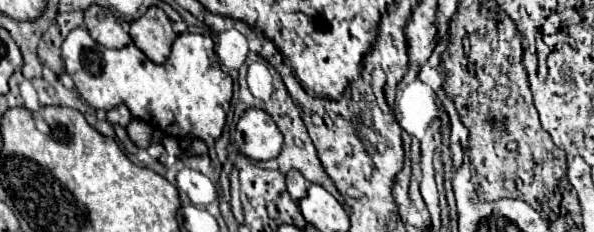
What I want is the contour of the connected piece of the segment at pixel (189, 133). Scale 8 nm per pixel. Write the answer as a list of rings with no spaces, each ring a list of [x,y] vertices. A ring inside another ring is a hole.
[[[79,26],[69,32],[61,46],[61,56],[65,64],[65,72],[73,78],[79,94],[89,102],[93,108],[115,108],[117,104],[129,104],[133,118],[149,122],[153,128],[161,130],[165,136],[183,140],[183,138],[201,138],[207,146],[213,146],[215,140],[221,136],[225,126],[225,116],[233,96],[233,80],[229,74],[221,70],[215,56],[215,44],[209,36],[203,34],[179,34],[173,42],[173,50],[163,64],[151,62],[135,44],[129,44],[121,50],[111,50],[101,46],[97,40],[91,38],[89,30]]]

